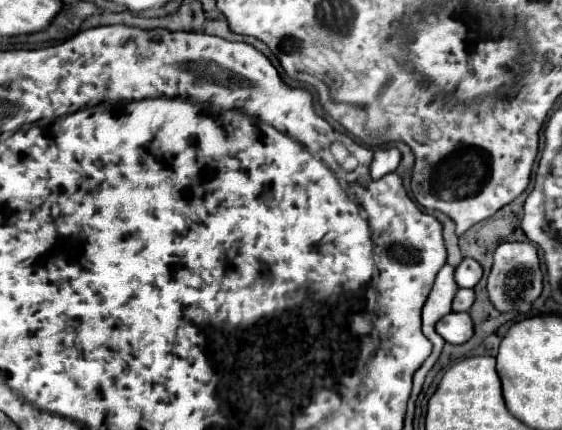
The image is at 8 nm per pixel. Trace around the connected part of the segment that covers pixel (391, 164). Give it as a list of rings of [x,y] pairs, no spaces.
[[[377,148],[373,154],[373,162],[369,166],[371,178],[379,180],[381,176],[395,172],[399,166],[399,160],[401,160],[401,154],[397,148]]]

